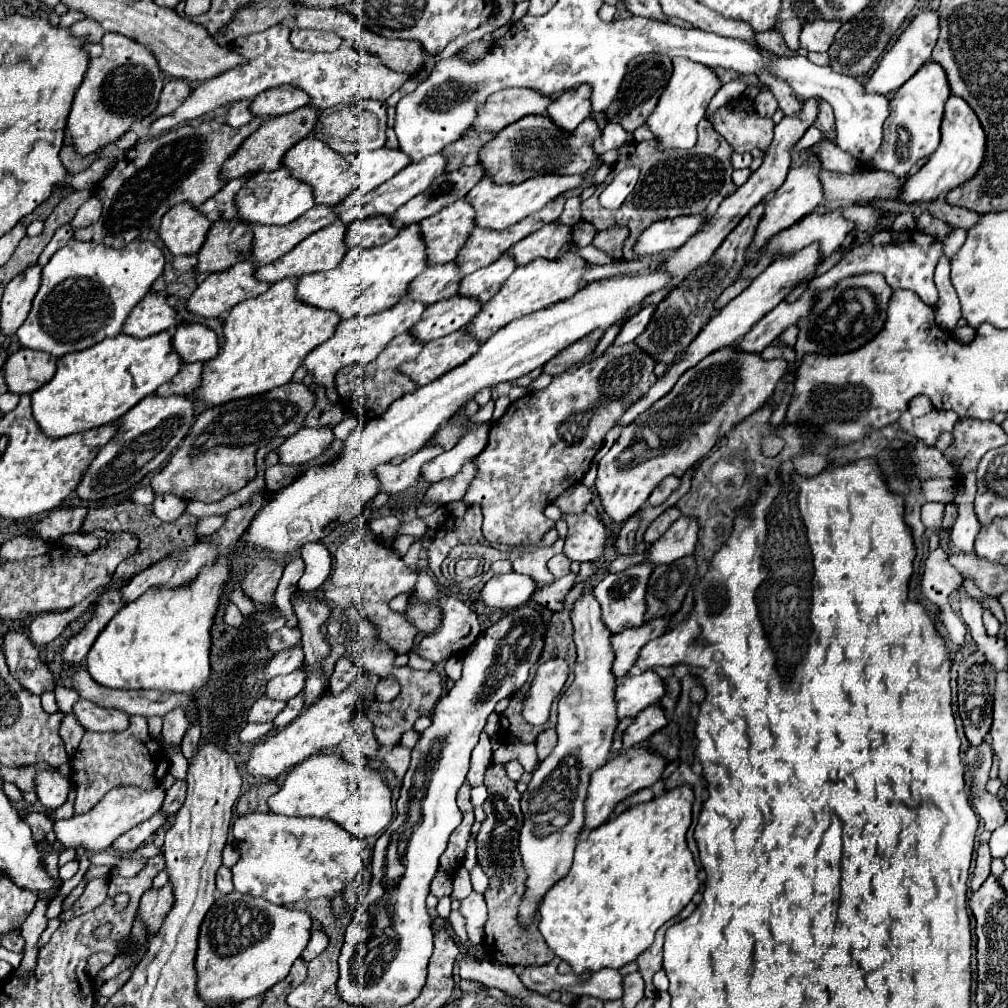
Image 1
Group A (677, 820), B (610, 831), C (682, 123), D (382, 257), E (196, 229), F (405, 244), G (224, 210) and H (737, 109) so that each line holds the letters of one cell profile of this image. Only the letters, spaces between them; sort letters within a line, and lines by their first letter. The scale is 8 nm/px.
A B
C
D F
E
G
H

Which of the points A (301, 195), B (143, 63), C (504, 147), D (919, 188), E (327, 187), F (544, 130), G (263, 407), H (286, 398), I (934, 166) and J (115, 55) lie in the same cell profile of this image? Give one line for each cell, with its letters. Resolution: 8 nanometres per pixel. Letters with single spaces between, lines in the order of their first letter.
A
B J
C F
D I
E
G H

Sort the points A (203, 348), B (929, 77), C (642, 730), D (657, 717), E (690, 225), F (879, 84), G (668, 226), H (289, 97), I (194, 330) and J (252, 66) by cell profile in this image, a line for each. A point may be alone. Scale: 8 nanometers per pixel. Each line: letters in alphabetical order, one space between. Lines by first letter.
A I
B
C D
E G
F
H
J

